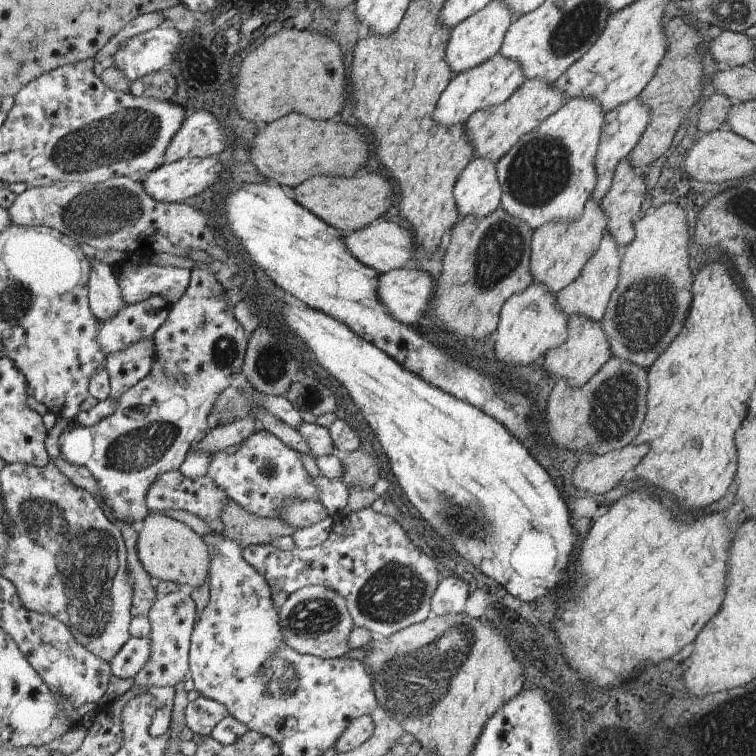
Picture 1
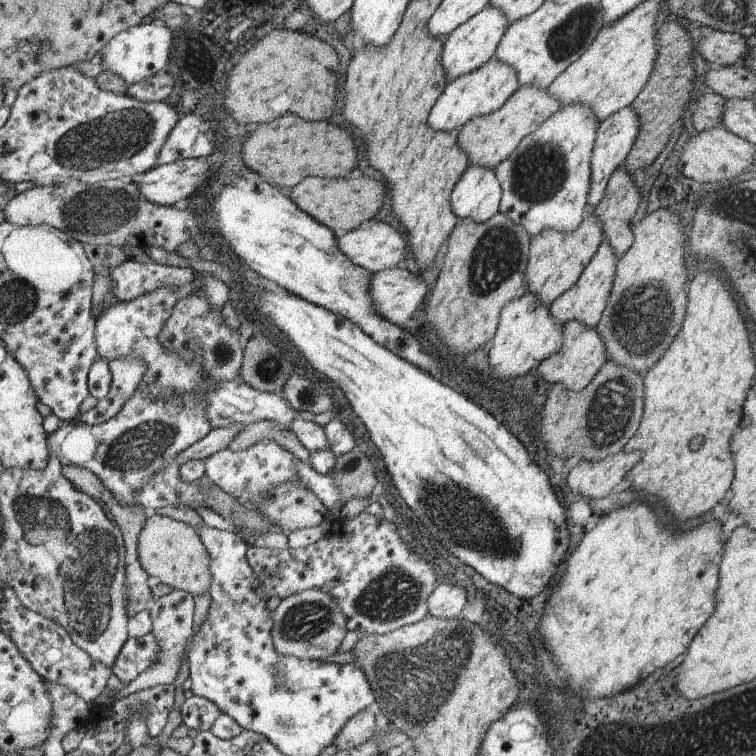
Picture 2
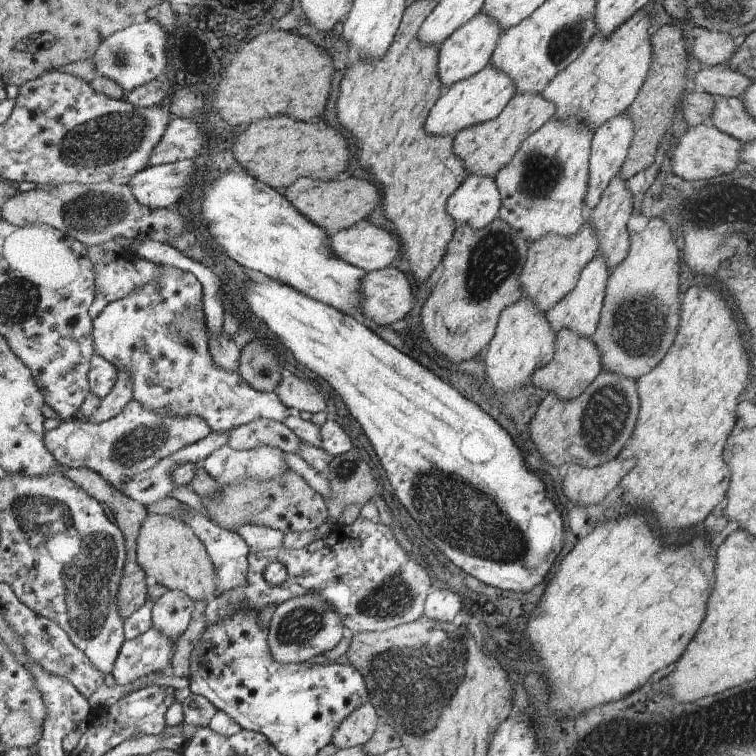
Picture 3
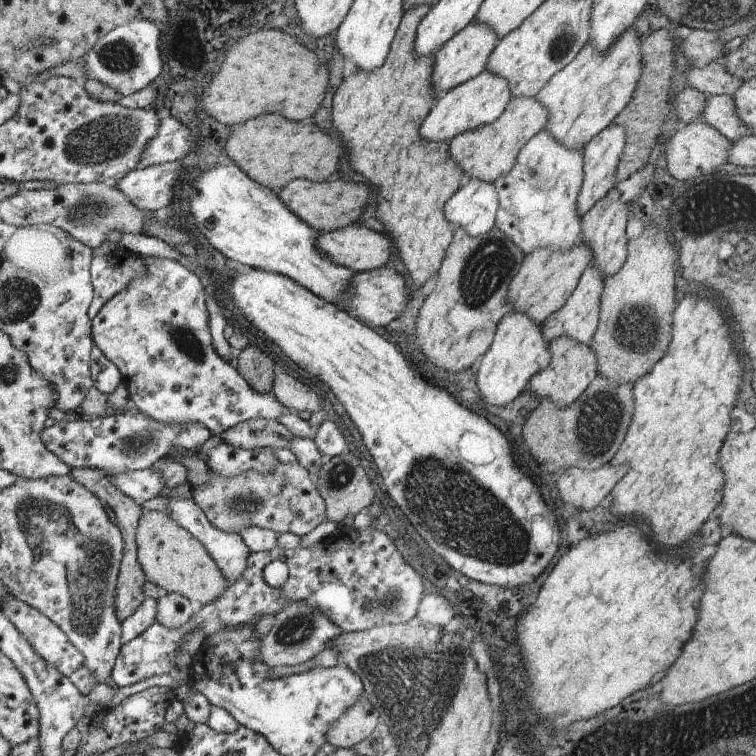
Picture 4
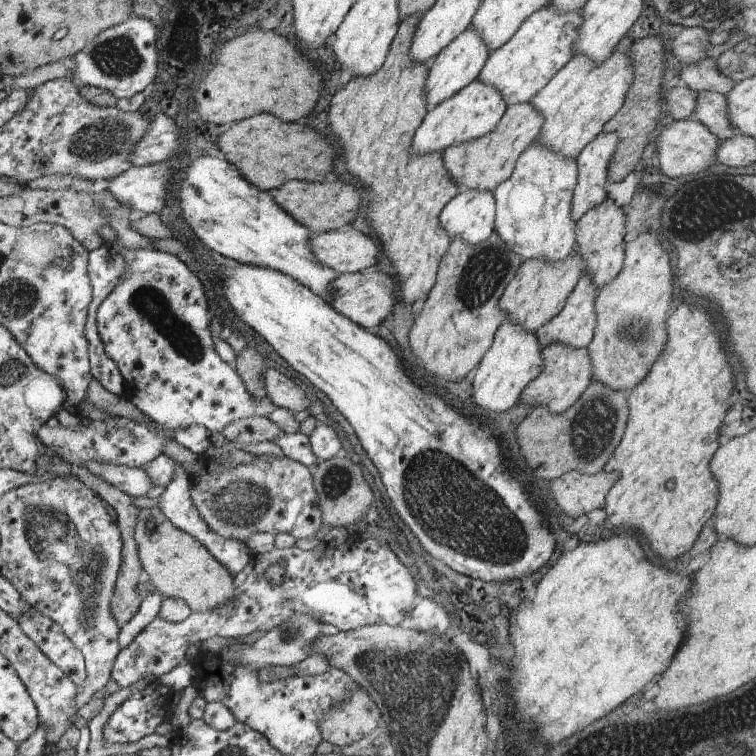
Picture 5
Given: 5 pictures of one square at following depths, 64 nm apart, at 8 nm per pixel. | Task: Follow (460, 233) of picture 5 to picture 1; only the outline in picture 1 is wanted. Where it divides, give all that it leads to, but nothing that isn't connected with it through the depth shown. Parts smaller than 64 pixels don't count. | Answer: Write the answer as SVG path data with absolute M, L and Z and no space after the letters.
M475 157L469 162L467 168L461 172L459 181L457 181L456 189L454 190L455 198L459 213L462 216L477 216L477 218L485 218L497 208L501 207L502 203L502 188L498 176L498 163L487 158Z

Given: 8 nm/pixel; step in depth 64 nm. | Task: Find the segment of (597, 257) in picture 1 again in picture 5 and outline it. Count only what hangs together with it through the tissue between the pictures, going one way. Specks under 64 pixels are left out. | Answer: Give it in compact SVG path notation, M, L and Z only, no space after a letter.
M585 272L576 289L569 296L568 304L561 310L561 314L557 314L553 320L549 320L545 326L536 332L543 349L551 346L551 344L567 344L573 348L588 348L597 328L596 302L600 291L599 286L595 286L593 280L589 278L589 272Z

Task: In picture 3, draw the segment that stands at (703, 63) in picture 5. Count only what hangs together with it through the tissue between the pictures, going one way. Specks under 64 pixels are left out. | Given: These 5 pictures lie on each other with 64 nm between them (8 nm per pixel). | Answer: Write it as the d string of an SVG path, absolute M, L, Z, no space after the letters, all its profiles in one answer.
M724 64L703 67L694 77L692 87L723 98L741 97L753 81L749 76L743 76Z

